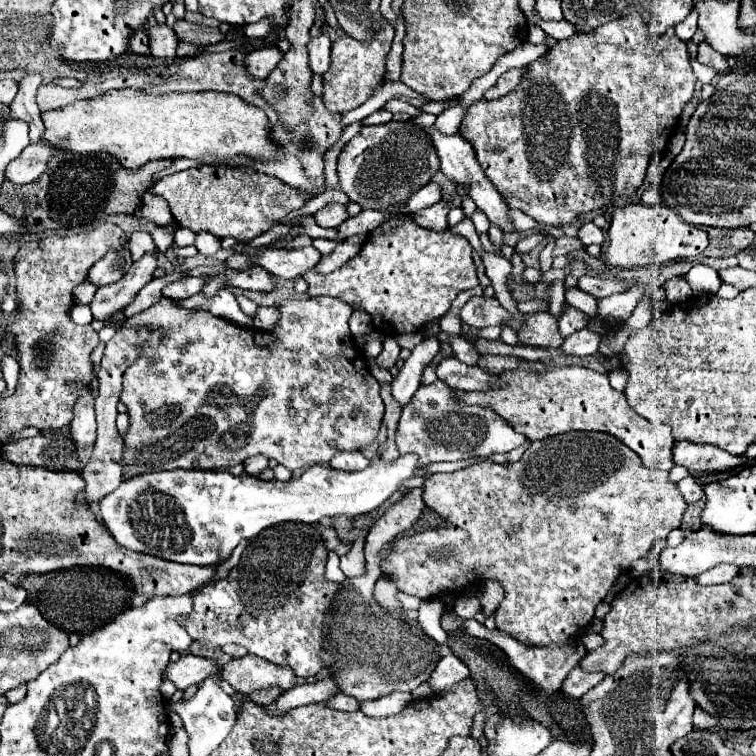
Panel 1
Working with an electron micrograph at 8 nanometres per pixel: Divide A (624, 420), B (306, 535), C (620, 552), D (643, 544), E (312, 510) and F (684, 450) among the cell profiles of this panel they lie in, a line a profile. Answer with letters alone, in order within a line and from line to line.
A
B
C D
E
F

